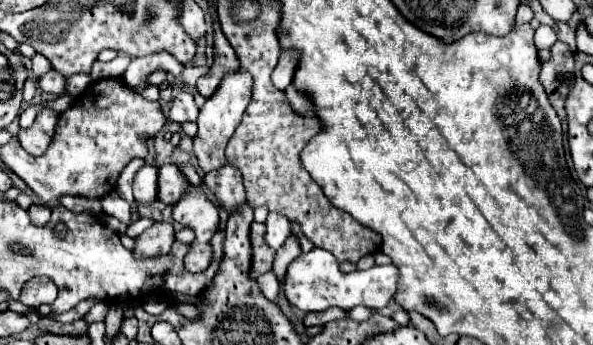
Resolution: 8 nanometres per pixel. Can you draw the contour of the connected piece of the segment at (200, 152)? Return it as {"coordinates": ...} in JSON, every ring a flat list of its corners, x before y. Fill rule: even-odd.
{"coordinates":[[234,72,224,76,222,84,218,86,218,90,214,92,212,98,206,100,206,104,200,108,200,116,198,116,198,136,194,138,194,154,198,160,198,166,204,172,212,172,212,170,220,170,222,166,226,166,226,154,224,148,228,144,228,140,232,138,236,126,242,120,242,112,250,102,250,94,252,94,252,78,246,72]]}

